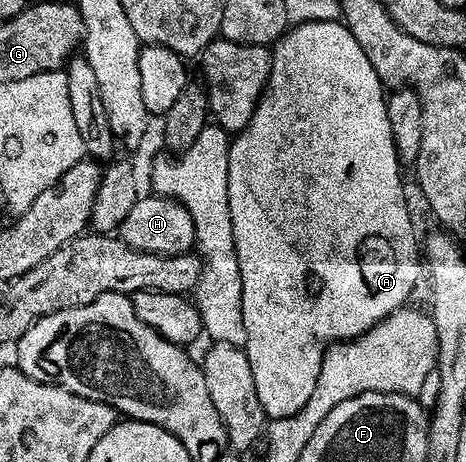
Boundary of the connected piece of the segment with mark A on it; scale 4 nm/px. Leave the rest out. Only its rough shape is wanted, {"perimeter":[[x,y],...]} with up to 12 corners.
{"perimeter":[[344,23],[272,49],[229,150],[270,421],[423,280]]}

